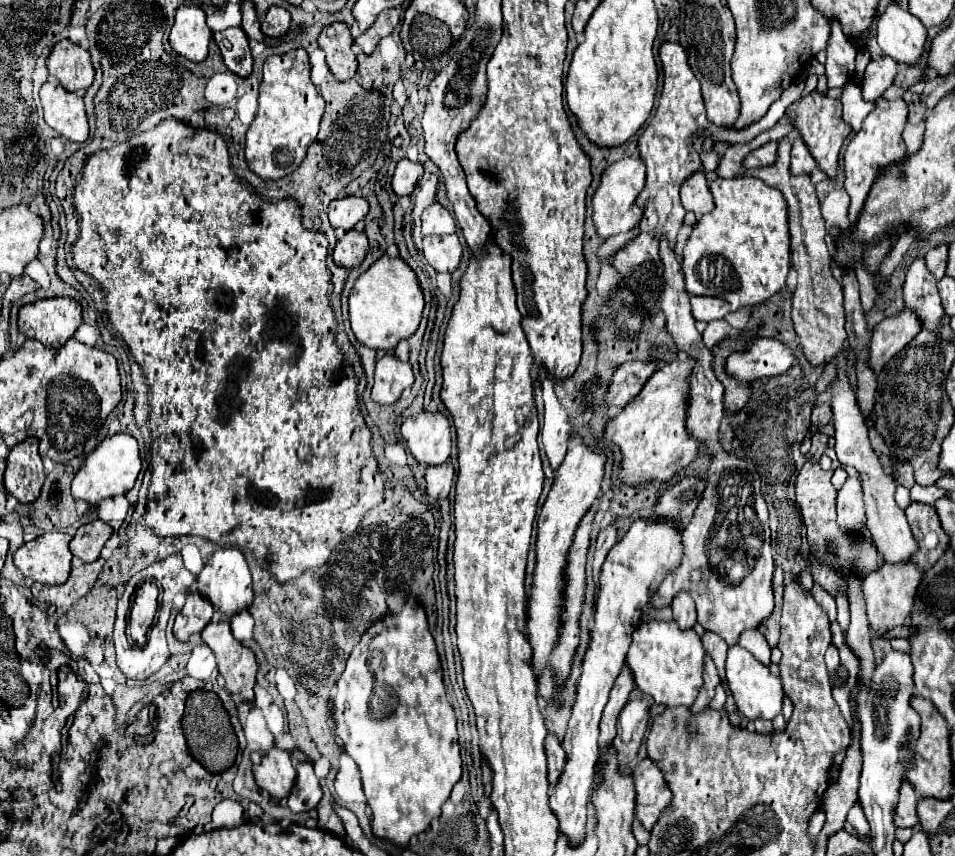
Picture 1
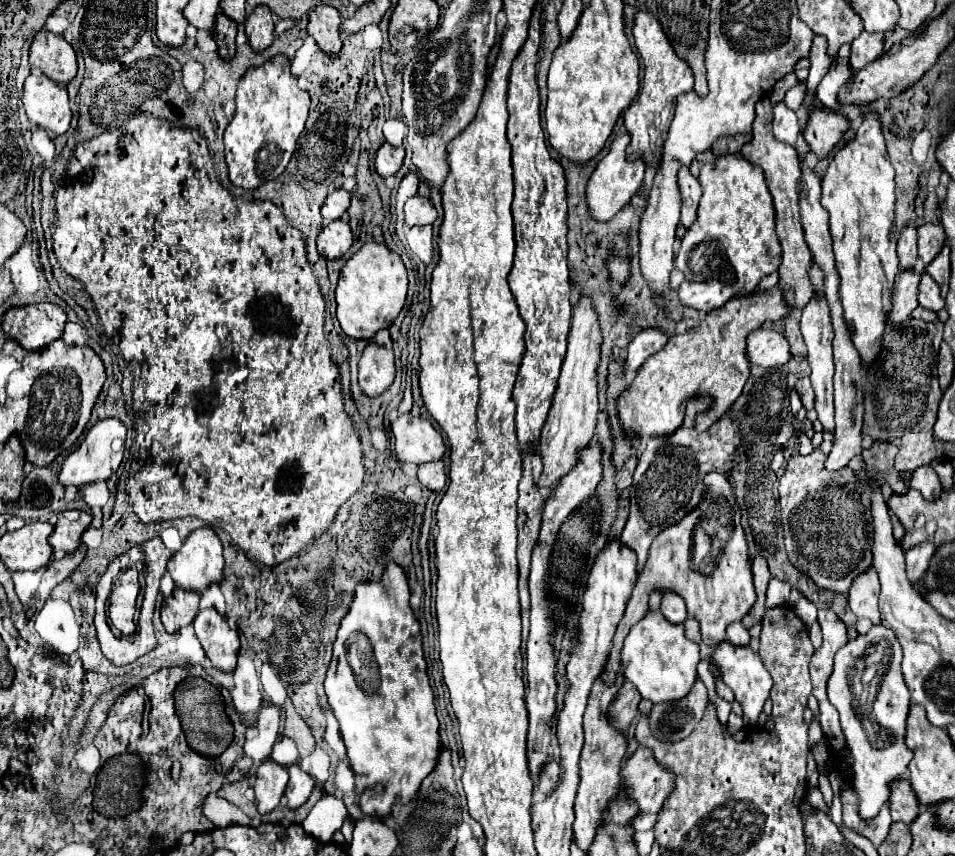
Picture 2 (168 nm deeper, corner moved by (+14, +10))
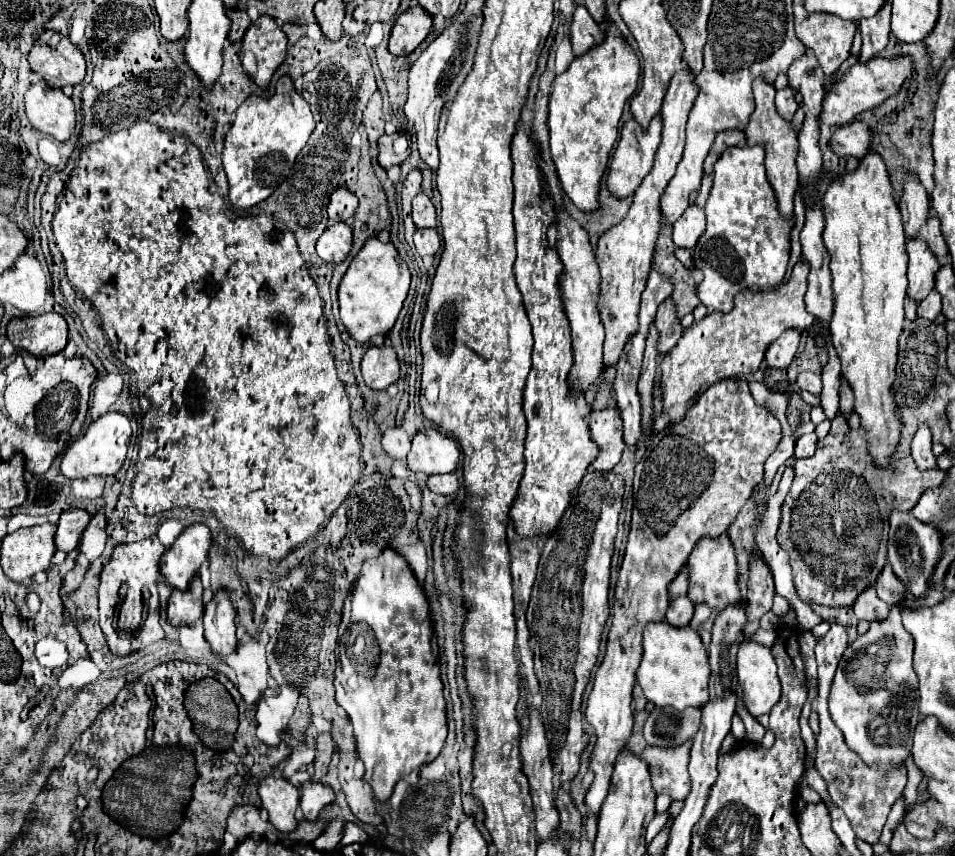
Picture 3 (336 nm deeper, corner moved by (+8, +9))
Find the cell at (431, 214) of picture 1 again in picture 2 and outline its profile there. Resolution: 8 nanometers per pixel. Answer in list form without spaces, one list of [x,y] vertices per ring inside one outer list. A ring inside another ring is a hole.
[[[413,196],[405,204],[405,224],[407,226],[417,226],[417,224],[433,224],[437,218],[437,210],[433,208],[429,198],[423,196]]]

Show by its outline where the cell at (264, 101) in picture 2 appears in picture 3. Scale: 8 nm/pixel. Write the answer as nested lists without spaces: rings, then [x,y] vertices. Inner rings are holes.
[[[283,75],[271,97],[249,95],[237,109],[237,117],[225,135],[223,169],[229,181],[229,201],[247,209],[267,199],[291,173],[295,157],[305,147],[315,119],[309,103],[295,91],[289,75]]]

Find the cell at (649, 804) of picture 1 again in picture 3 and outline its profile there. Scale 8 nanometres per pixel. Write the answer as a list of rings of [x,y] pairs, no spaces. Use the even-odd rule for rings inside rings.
[[[691,739],[679,747],[645,747],[641,759],[649,765],[651,783],[657,795],[669,795],[673,801],[683,801],[691,789],[689,781],[689,751]]]

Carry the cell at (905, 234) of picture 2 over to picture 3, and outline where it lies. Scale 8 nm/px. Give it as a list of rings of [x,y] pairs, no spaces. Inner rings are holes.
[[[911,175],[905,179],[905,193],[899,201],[899,209],[901,209],[901,215],[903,215],[903,227],[905,227],[907,239],[917,237],[921,227],[927,223],[929,193]]]

